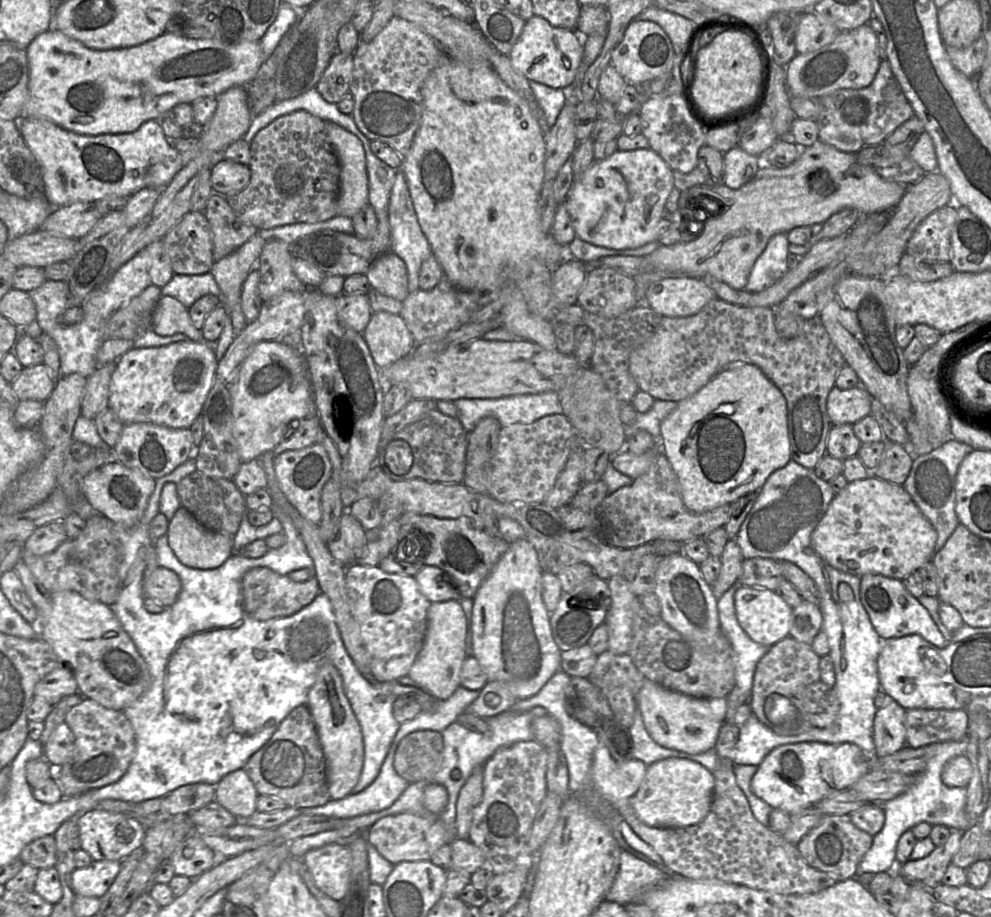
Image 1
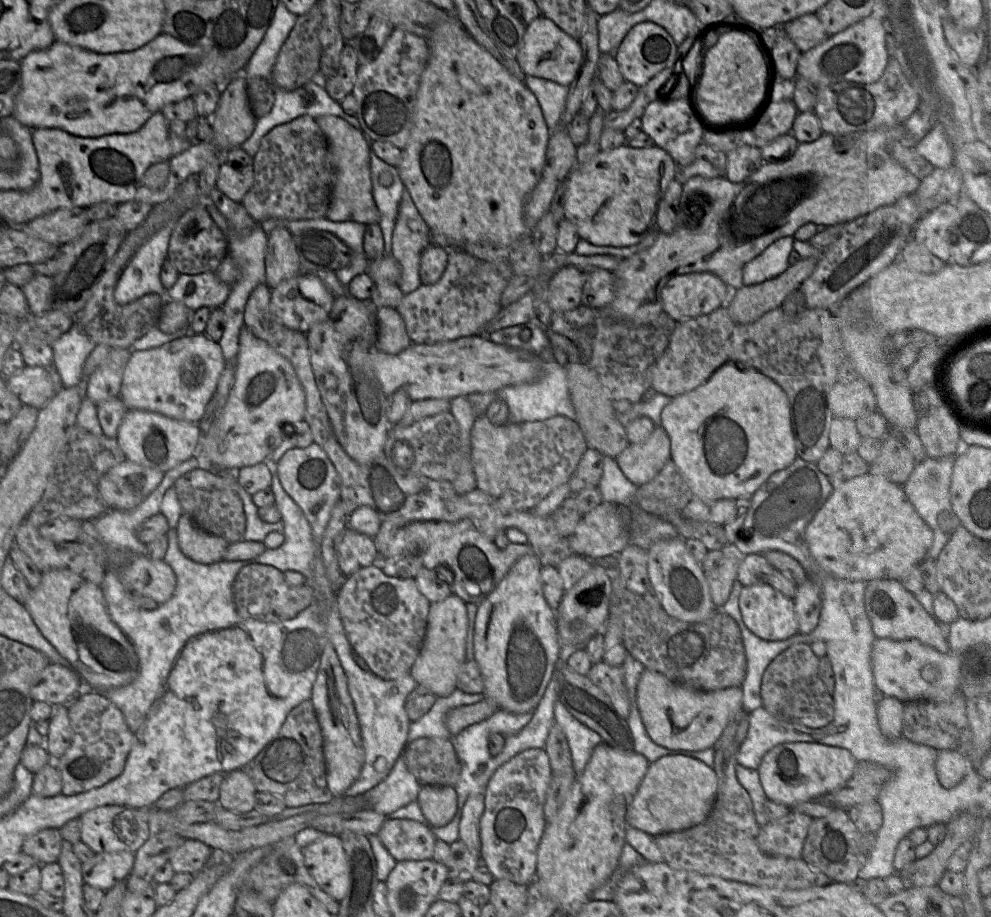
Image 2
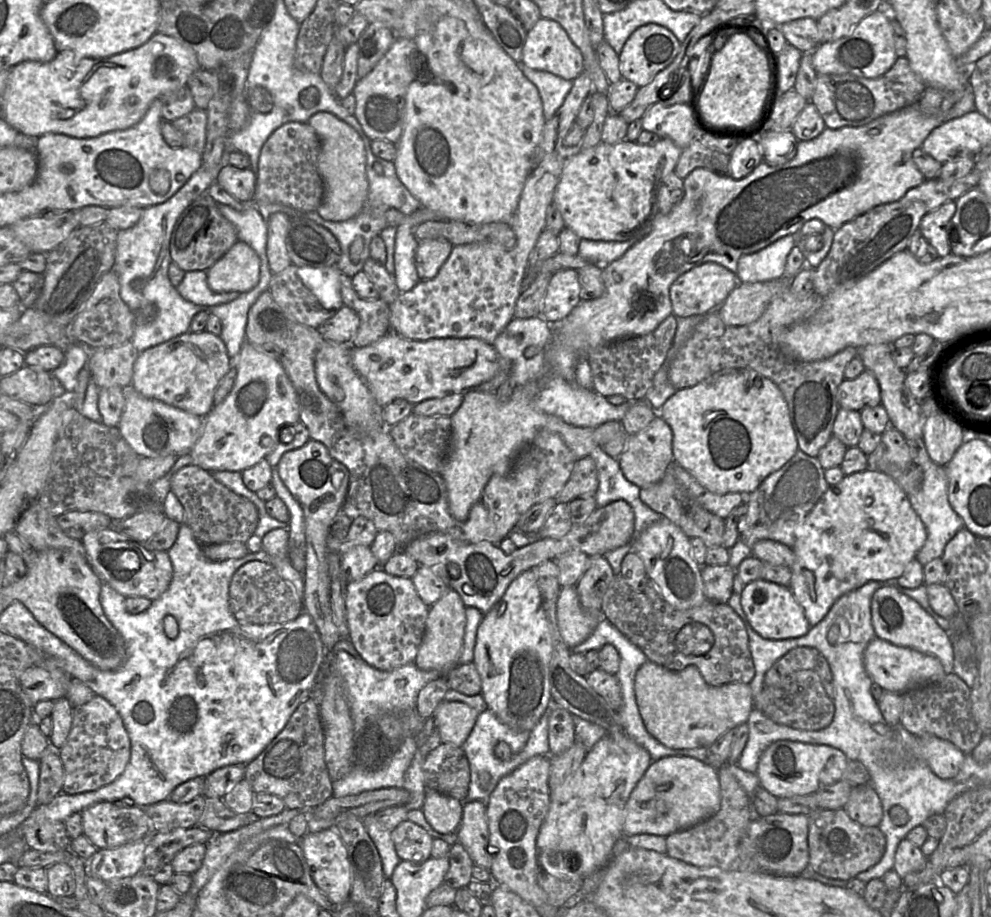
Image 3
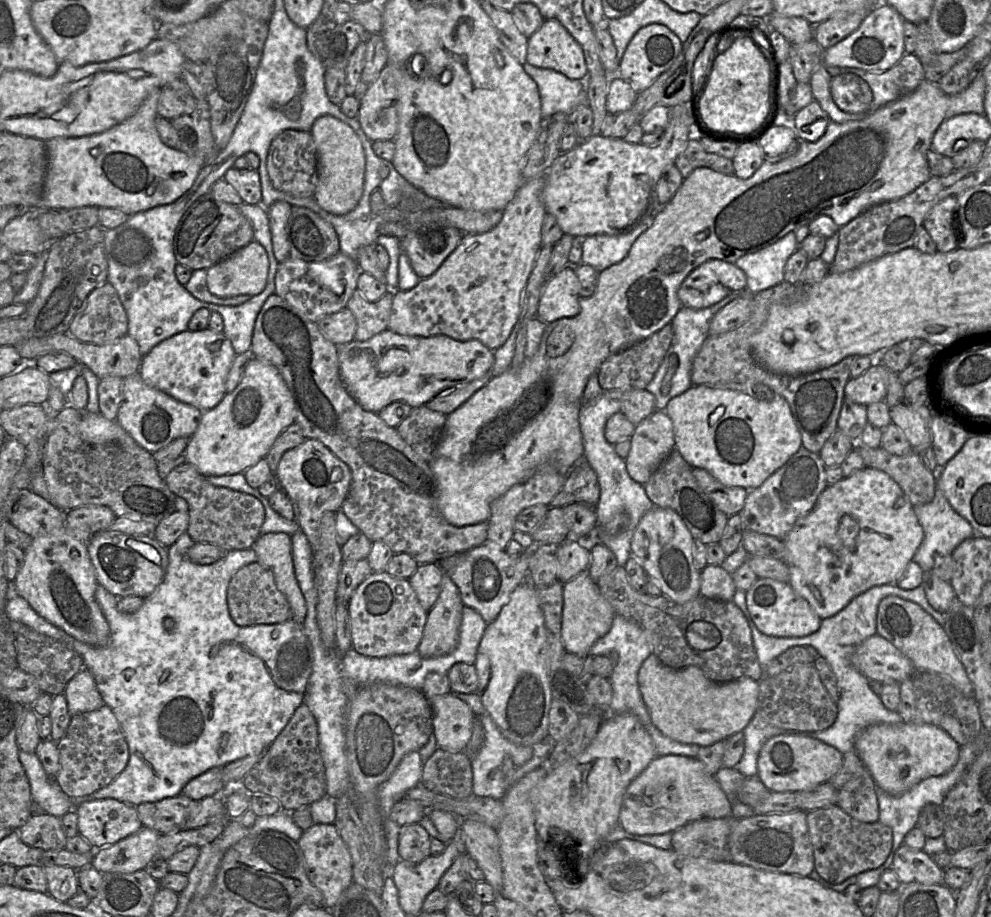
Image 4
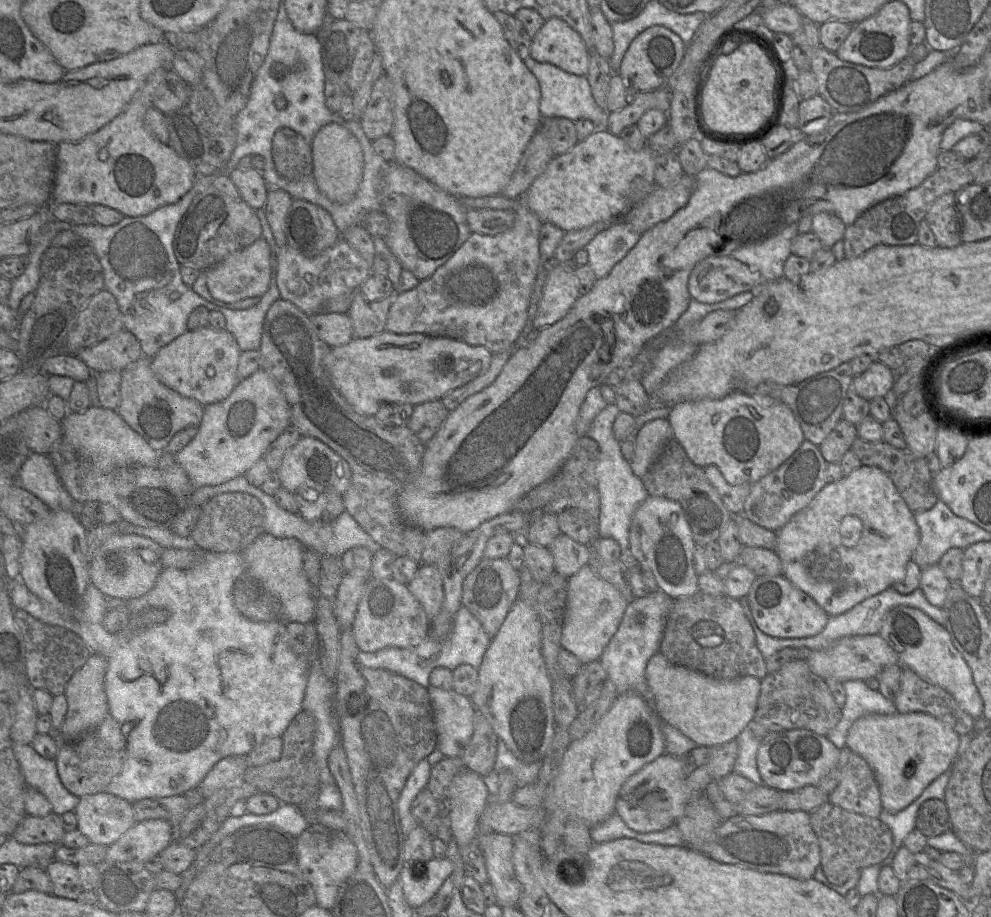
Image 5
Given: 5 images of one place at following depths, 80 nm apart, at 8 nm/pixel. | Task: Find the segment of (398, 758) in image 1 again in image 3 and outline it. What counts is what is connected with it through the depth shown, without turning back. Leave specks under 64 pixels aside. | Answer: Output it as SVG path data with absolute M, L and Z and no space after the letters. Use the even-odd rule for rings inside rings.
M441 743L428 753L422 770L427 789L464 802L469 789L470 767L462 748Z

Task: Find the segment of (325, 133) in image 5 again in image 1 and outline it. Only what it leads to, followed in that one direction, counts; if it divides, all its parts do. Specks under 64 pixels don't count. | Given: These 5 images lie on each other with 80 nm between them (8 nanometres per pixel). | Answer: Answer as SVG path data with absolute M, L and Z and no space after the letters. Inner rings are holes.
M326 121L326 131L341 165L338 215L352 218L369 205L365 150L359 138Z

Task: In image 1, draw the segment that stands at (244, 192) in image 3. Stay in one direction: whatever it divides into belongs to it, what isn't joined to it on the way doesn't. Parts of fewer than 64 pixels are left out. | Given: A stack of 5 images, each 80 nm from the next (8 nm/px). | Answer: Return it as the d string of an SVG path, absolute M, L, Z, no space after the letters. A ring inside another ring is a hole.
M227 159L220 160L211 170L212 191L222 196L232 196L242 191L250 181L248 165Z

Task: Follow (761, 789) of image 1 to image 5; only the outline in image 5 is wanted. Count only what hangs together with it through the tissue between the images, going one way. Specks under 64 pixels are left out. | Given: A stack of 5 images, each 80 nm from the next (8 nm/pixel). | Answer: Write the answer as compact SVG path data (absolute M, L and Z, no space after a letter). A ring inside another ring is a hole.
M805 729L770 732L761 742L757 768L764 785L778 791L797 790L816 784L833 768L840 755L824 735Z

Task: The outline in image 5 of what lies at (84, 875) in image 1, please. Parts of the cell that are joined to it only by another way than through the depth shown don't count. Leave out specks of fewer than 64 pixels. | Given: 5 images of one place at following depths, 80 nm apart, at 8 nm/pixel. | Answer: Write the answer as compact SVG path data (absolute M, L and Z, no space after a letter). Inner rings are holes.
M166 820L136 822L108 847L104 861L145 863L160 855L174 837L175 829Z

